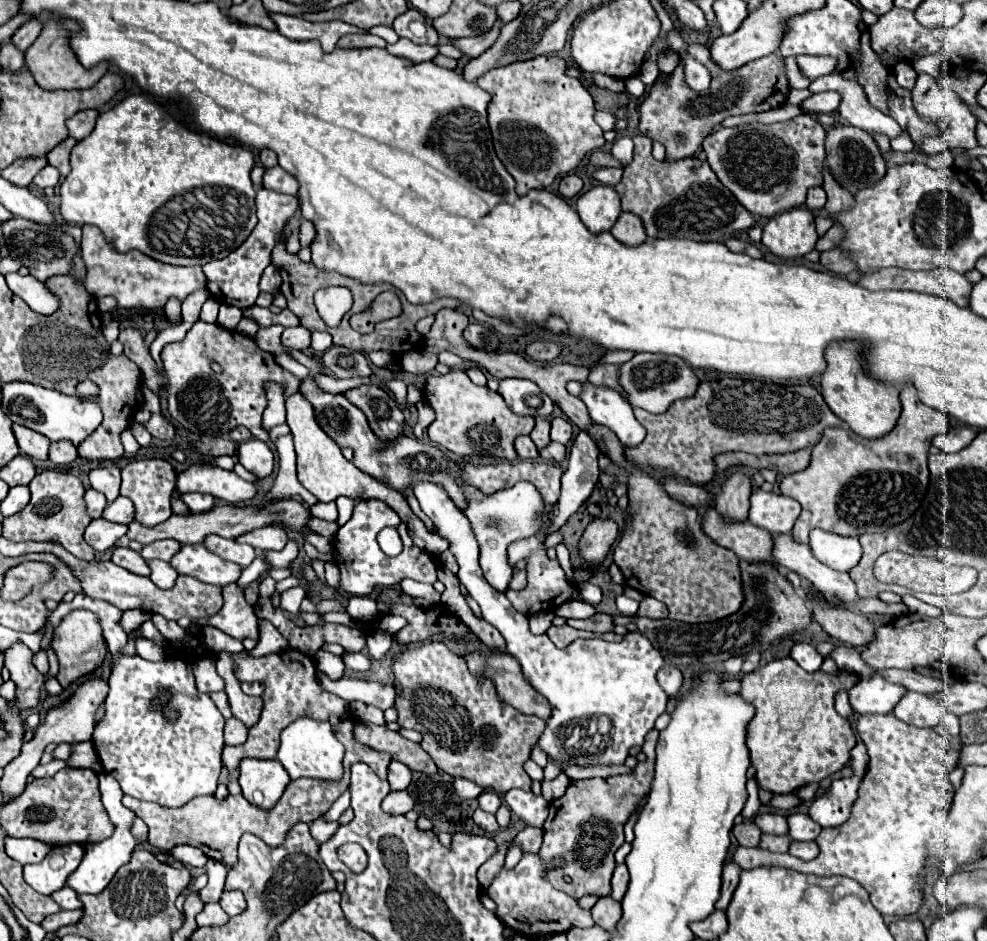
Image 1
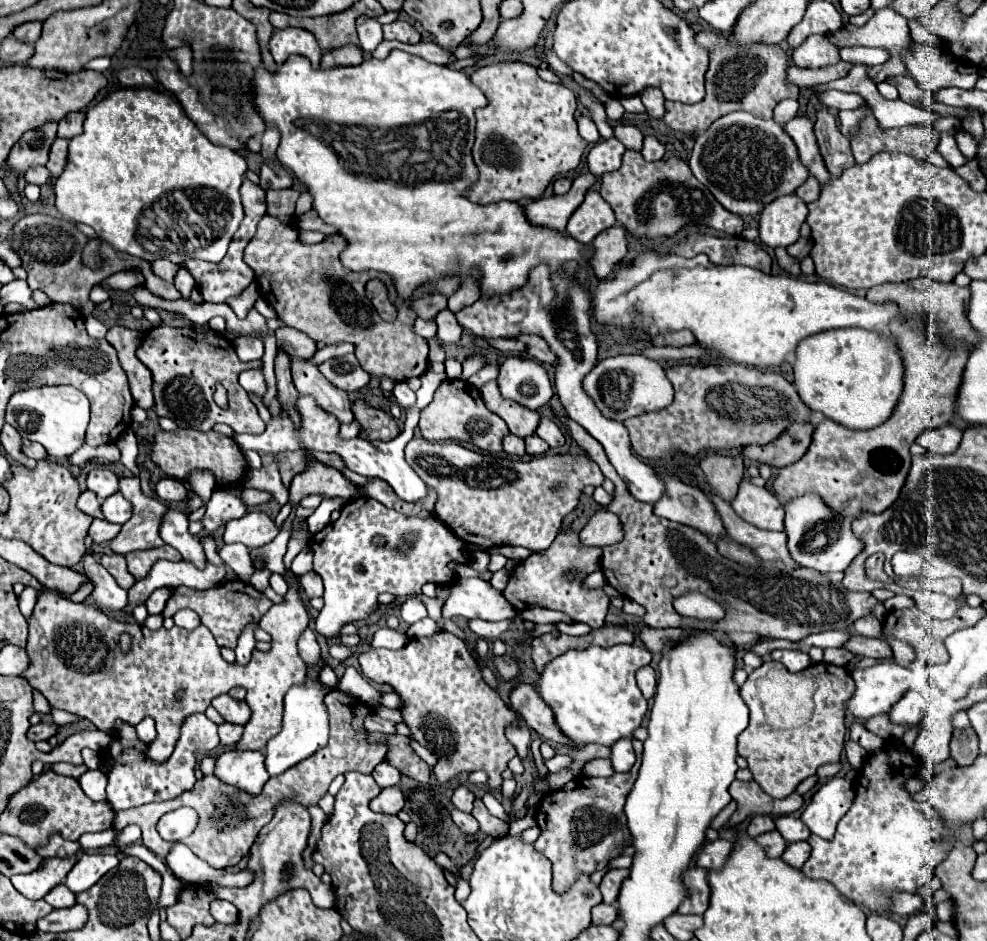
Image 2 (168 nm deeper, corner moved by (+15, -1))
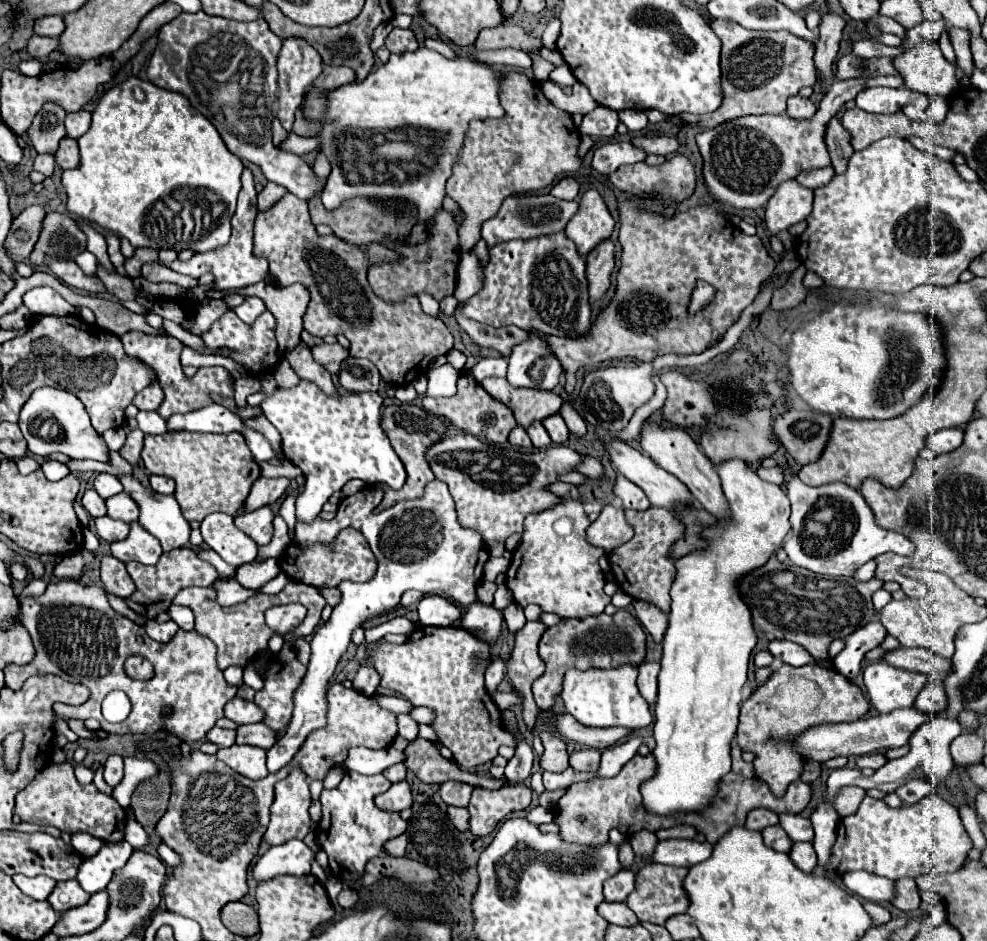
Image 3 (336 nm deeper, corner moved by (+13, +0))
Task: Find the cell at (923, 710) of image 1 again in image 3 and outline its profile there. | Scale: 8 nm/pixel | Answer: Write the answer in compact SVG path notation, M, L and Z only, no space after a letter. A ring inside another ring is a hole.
M928 682L924 686L924 690L918 694L914 708L920 710L920 712L926 712L926 714L936 714L942 708L946 708L946 694L944 694L942 684Z

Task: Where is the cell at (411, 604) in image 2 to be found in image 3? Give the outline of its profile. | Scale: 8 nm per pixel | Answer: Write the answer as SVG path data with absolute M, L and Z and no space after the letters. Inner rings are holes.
M424 596L418 602L418 618L422 626L450 626L460 618L460 610L442 596Z

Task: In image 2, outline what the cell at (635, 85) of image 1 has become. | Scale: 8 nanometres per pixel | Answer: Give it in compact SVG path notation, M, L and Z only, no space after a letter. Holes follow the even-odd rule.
M634 95L634 97L624 97L624 99L620 99L620 103L622 103L624 109L630 111L630 113L644 113L644 111L646 111L646 107L642 105L639 95Z

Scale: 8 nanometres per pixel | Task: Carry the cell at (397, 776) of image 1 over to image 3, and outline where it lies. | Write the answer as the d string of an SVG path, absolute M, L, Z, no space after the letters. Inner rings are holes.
M394 764L394 766L386 768L382 774L384 774L392 784L394 784L394 782L402 782L402 780L406 778L406 766L404 766L404 764Z

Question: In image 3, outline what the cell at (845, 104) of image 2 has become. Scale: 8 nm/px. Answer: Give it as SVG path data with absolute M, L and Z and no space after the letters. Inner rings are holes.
M866 88L856 96L856 106L870 114L894 114L902 106L912 104L918 110L928 108L928 96L920 92L910 92L906 88Z

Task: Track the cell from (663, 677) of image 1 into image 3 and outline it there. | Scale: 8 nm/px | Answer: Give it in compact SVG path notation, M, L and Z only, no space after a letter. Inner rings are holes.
M644 662L638 674L638 688L644 700L652 706L656 702L656 678L658 678L660 664L658 662Z

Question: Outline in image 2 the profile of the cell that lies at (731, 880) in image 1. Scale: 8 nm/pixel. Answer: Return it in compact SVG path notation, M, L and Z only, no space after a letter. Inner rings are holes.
M688 867L688 871L684 873L682 881L686 885L686 899L682 901L680 909L676 909L676 913L694 913L694 915L702 915L708 909L708 899L710 899L710 889L708 889L708 881L706 881L706 869L702 867Z

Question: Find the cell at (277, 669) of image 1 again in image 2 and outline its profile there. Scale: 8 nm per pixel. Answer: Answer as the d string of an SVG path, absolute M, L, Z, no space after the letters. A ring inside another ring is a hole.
M292 577L288 587L284 601L272 605L260 619L260 627L272 635L272 649L268 653L254 651L248 665L226 663L212 633L204 625L194 631L180 627L162 627L158 631L150 631L144 625L124 627L124 623L108 619L98 609L44 589L28 619L28 669L20 677L38 689L50 707L76 713L106 733L112 733L116 719L138 725L144 717L152 717L158 731L158 739L147 751L152 761L168 761L180 739L184 717L204 713L215 697L227 694L232 687L244 687L252 719L244 727L236 749L258 751L280 731L286 691L306 677L306 663L298 655L296 641L310 619L300 599L300 583L296 577ZM120 633L132 637L128 653L120 649ZM178 689L182 689L180 697Z

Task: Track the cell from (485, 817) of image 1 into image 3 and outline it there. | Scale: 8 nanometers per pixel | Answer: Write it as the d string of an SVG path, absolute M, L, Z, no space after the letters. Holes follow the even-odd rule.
M448 806L448 816L450 816L450 822L452 822L460 832L466 832L466 830L468 830L470 816L468 816L468 810L466 810L466 808Z

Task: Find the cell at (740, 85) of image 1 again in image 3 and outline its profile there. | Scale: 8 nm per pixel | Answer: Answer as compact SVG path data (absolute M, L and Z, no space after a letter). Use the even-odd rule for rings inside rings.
M712 20L710 28L722 40L720 70L722 70L722 104L710 114L682 112L678 118L686 126L714 128L726 120L746 114L784 114L786 100L798 94L800 88L812 86L818 80L814 68L814 44L788 32L754 32L728 20Z

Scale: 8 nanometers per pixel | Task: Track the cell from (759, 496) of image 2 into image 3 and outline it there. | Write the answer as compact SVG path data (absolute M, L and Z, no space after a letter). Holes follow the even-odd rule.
M726 460L722 462L718 468L720 480L722 480L722 490L724 496L728 498L730 504L730 516L732 522L718 522L718 526L712 526L704 532L704 538L708 538L708 548L706 550L696 550L688 556L682 556L676 560L676 580L672 584L670 596L672 596L672 610L668 616L668 630L664 634L662 640L662 668L660 668L660 676L658 676L658 698L656 698L656 708L654 708L654 740L656 746L652 750L652 756L656 760L656 770L654 776L648 778L646 782L642 782L642 806L646 808L648 814L656 814L656 816L670 816L676 818L678 814L690 814L690 812L704 812L706 808L710 808L712 800L716 798L718 790L720 790L720 782L722 778L730 772L730 764L732 764L732 756L730 756L730 744L736 736L736 728L738 728L738 720L740 720L740 704L742 704L742 686L746 682L746 672L748 672L748 660L750 660L750 652L756 646L756 632L752 628L752 616L750 610L746 608L746 604L742 604L742 598L738 596L738 590L734 588L734 580L738 580L738 576L742 576L742 572L750 572L750 568L760 568L762 564L766 564L766 560L772 556L772 552L782 544L782 540L786 538L786 534L790 532L790 502L786 498L786 494L782 492L780 486L764 482L756 476L756 472L744 464L742 460Z

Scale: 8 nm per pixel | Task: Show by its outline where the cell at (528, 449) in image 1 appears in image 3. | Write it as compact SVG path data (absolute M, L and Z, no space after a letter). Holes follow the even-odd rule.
M516 426L512 432L510 432L510 436L508 436L508 442L512 444L512 446L522 446L522 448L532 448L532 442L530 442L530 438L528 438L528 434L526 434L526 430L522 428L522 426Z

